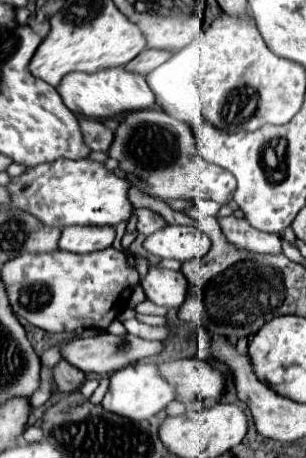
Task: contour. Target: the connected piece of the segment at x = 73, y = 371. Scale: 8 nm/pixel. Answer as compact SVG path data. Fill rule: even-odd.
M61 360L55 368L53 368L53 376L55 376L55 382L59 386L61 392L65 394L71 394L75 390L79 390L85 382L85 374L77 368L73 368L71 364L67 364L65 360Z

